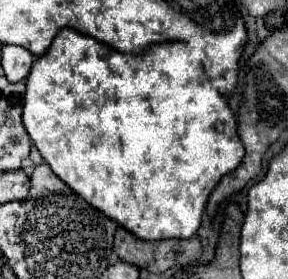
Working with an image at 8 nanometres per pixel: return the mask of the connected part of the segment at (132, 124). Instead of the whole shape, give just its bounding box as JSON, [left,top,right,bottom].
[23,29,245,241]

